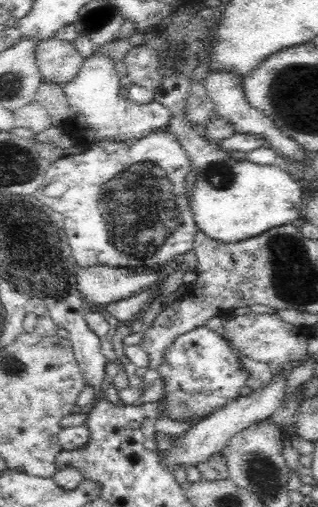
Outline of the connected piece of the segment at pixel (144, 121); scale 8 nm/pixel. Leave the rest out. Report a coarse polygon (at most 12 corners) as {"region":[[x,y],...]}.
{"region":[[102,52],[63,85],[77,145],[136,142],[171,113],[123,98]]}

